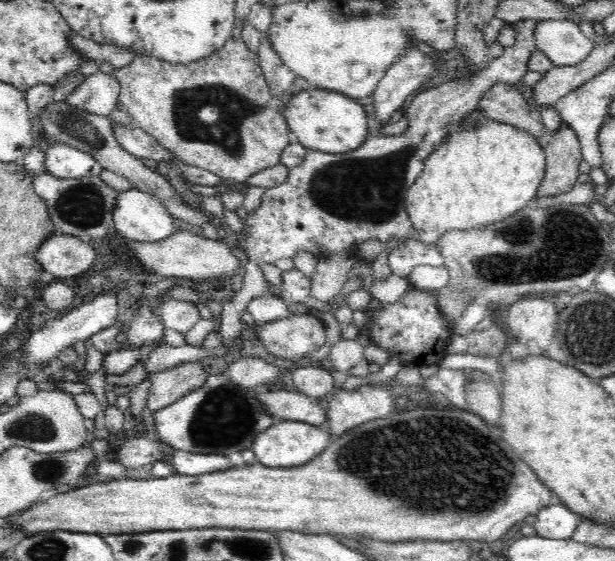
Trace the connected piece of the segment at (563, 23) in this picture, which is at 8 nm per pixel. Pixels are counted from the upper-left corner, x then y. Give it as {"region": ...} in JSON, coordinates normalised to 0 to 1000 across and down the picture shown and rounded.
{"region":[[[917,34],[876,39],[868,53],[872,86],[885,93],[906,119],[943,112],[971,75],[951,66],[941,45]]]}

